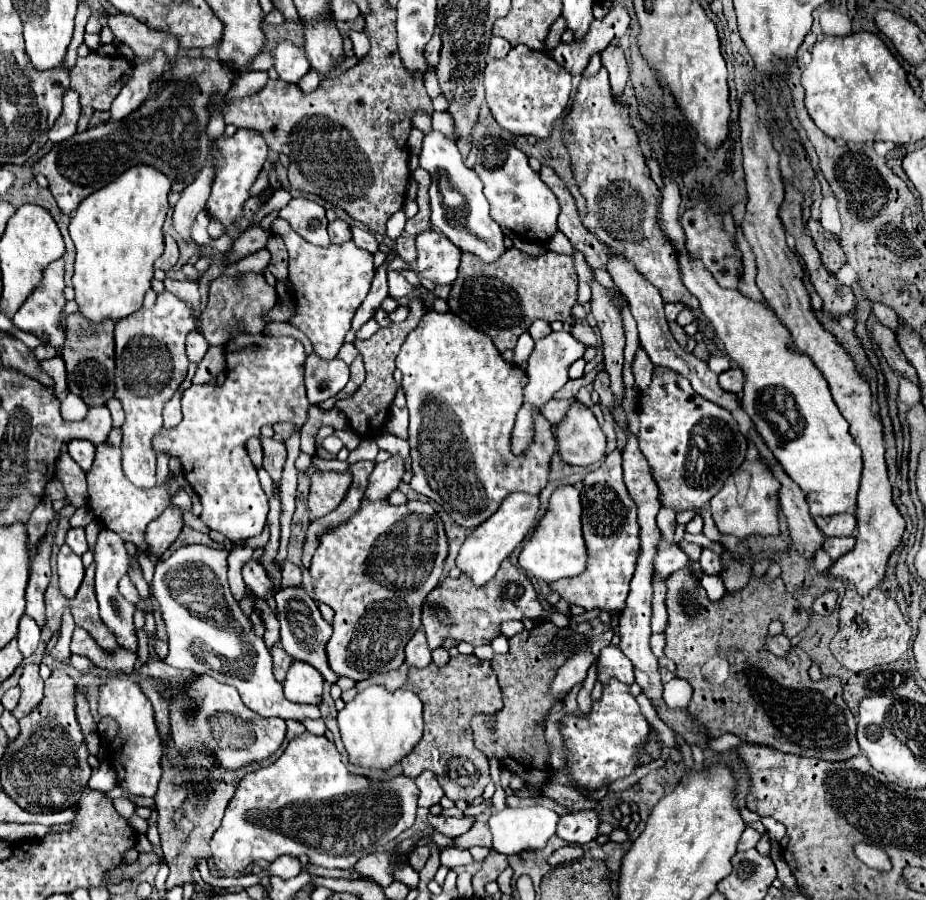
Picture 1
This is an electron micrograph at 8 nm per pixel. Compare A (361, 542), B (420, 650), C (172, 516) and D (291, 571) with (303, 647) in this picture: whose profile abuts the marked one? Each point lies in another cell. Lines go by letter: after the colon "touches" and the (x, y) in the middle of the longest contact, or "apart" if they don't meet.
A: touches (327, 656)
B: apart
C: apart
D: touches (291, 586)

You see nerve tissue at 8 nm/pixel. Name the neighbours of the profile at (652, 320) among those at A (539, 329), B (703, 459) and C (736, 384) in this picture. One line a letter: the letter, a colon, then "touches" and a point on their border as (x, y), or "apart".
A: apart
B: touches (694, 388)
C: touches (724, 389)

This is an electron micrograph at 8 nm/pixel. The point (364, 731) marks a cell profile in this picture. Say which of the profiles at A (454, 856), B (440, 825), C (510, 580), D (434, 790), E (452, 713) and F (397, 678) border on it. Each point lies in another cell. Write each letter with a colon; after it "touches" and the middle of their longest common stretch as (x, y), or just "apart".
A: apart
B: apart
C: apart
D: apart
E: touches (421, 715)
F: touches (381, 686)

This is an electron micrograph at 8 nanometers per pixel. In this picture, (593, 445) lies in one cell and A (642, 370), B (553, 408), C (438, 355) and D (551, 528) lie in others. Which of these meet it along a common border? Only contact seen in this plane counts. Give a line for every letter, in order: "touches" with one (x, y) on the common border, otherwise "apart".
A: apart
B: touches (565, 414)
C: touches (554, 439)
D: apart

